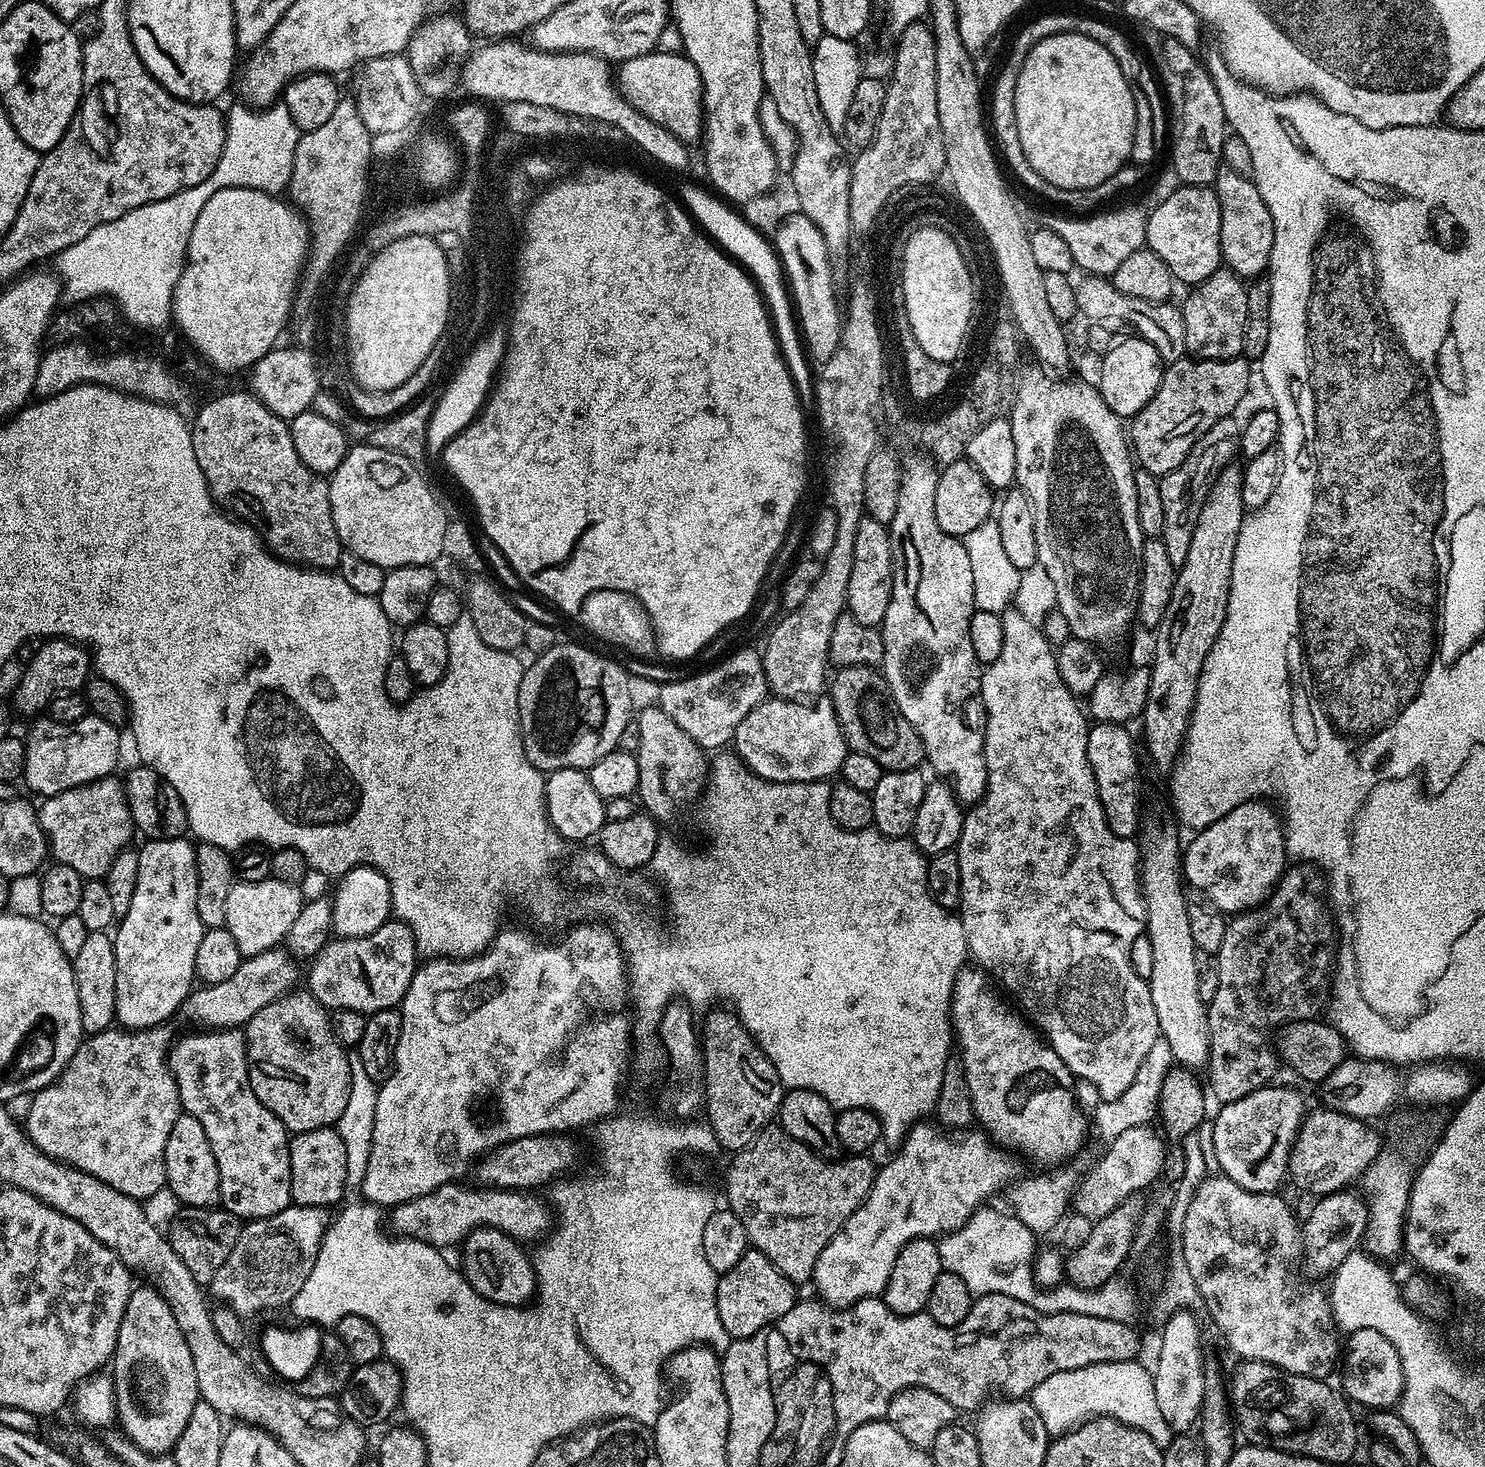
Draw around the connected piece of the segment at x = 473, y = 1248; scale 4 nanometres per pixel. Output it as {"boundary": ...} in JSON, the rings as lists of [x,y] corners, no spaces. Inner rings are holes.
{"boundary":[[[475,1228],[470,1235],[462,1242],[464,1248],[464,1268],[462,1275],[468,1279],[472,1291],[477,1292],[482,1300],[489,1300],[495,1304],[515,1304],[524,1306],[535,1297],[536,1275],[532,1269],[532,1262],[529,1253],[523,1252],[521,1245],[512,1237],[497,1228]]]}

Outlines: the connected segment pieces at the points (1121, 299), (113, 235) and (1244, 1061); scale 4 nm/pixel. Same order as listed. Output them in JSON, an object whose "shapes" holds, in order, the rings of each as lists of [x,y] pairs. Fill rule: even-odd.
{"shapes":[[[[1085,275],[1081,284],[1075,285],[1076,306],[1081,317],[1085,316],[1088,322],[1116,322],[1121,320],[1124,324],[1133,324],[1140,339],[1150,342],[1154,350],[1158,350],[1161,361],[1185,359],[1186,353],[1186,326],[1184,325],[1184,313],[1172,302],[1155,304],[1142,298],[1127,296],[1112,285],[1111,279],[1102,276]]],[[[239,102],[232,109],[227,109],[224,125],[226,126],[226,142],[222,150],[222,158],[218,166],[206,178],[206,182],[198,182],[198,186],[183,188],[170,198],[162,198],[158,202],[150,202],[146,206],[138,206],[138,210],[130,210],[130,214],[122,214],[122,218],[114,218],[114,222],[106,222],[82,242],[74,242],[66,250],[55,257],[55,275],[62,281],[62,292],[69,301],[86,301],[96,297],[108,297],[122,313],[123,319],[129,320],[136,328],[164,328],[173,323],[172,299],[178,286],[178,278],[182,278],[182,270],[188,259],[188,243],[194,230],[194,222],[198,222],[198,214],[202,214],[202,206],[210,202],[213,194],[227,188],[249,188],[280,194],[285,191],[294,170],[294,152],[301,138],[301,131],[294,118],[290,118],[290,110],[282,102],[271,106],[249,106]]],[[[1311,865],[1292,867],[1281,876],[1267,900],[1227,921],[1222,946],[1214,956],[1217,966],[1228,972],[1221,978],[1212,1000],[1207,1001],[1210,1054],[1206,1065],[1206,1088],[1211,1099],[1220,1104],[1238,1102],[1238,1098],[1246,1098],[1246,1094],[1265,1087],[1271,1081],[1268,1079],[1276,1072],[1278,1056],[1273,1045],[1268,1045],[1268,1024],[1284,1026],[1293,1020],[1319,1017],[1326,1004],[1326,989],[1338,951],[1338,924],[1332,921],[1334,916],[1326,903],[1325,881],[1319,875],[1314,876]],[[1240,972],[1264,972],[1264,988],[1256,984],[1254,977],[1243,976]]]]}

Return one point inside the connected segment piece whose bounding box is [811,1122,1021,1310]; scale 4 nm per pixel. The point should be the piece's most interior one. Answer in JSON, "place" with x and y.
{"place":[934,1185]}

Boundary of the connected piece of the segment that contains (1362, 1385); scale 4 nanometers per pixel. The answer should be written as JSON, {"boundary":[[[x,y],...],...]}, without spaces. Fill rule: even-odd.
{"boundary":[[[1363,1329],[1351,1332],[1347,1335],[1342,1354],[1342,1386],[1343,1395],[1355,1405],[1368,1407],[1368,1410],[1388,1410],[1395,1407],[1404,1390],[1403,1368],[1394,1344],[1385,1338],[1383,1334],[1373,1329]]]}

